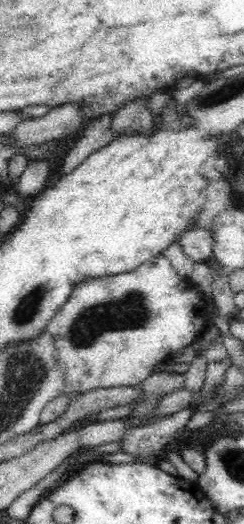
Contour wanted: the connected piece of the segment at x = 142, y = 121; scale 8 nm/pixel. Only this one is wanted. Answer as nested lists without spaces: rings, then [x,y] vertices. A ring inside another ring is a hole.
[[[148,97],[127,101],[123,107],[112,113],[111,131],[117,138],[119,136],[133,136],[145,134],[149,136],[157,126],[156,117],[147,107]]]

